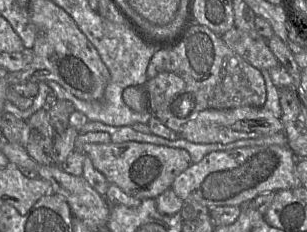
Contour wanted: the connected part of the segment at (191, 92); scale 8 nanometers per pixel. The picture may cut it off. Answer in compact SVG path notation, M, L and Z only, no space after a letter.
M200 24L194 25L178 45L156 49L147 67L147 77L151 79L161 72L172 72L185 81L184 89L170 99L165 100L154 113L154 116L166 127L178 134L188 121L203 110L229 109L242 106L263 107L267 98L265 81L261 70L255 68L231 50L220 35Z

